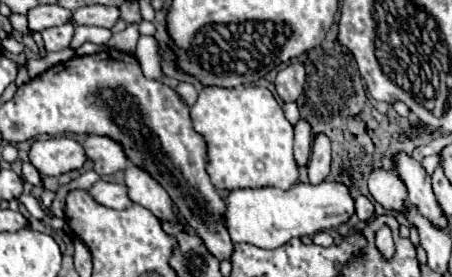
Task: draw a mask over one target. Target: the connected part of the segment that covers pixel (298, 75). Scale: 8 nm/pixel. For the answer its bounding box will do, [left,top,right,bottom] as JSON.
[275,63,305,103]

